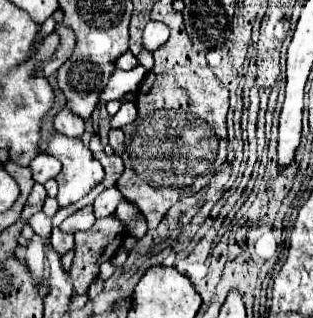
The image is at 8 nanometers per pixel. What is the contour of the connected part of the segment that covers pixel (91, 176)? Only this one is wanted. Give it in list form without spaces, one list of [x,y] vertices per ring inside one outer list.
[[[53,131],[45,153],[63,163],[61,173],[55,177],[59,183],[57,201],[61,207],[67,207],[85,197],[105,177],[101,163],[93,157],[89,147],[81,143],[81,139]]]

